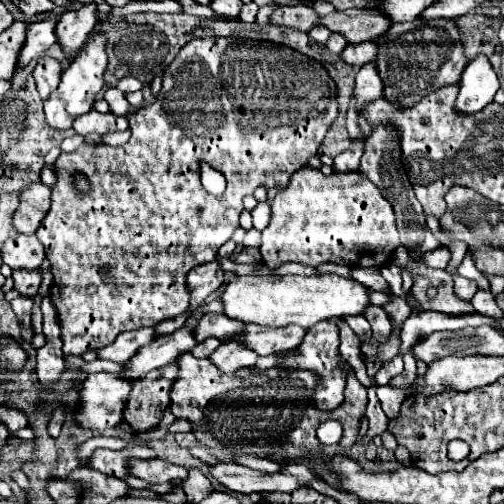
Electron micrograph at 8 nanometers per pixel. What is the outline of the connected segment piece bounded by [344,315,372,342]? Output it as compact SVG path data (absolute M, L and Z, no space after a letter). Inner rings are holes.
M356 315L352 316L352 318L350 318L350 316L346 316L344 320L346 320L346 324L348 324L348 326L350 326L354 332L358 332L358 336L362 338L362 342L364 342L364 340L366 340L366 338L372 334L370 324L368 324L368 320L366 320L364 316Z

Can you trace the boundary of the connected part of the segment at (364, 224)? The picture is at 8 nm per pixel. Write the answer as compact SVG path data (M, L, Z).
M304 166L296 174L290 176L290 184L286 190L278 192L272 202L272 220L268 228L262 232L262 262L268 268L276 268L284 262L298 262L306 266L320 266L322 262L334 264L354 264L354 266L380 266L390 260L394 248L400 246L398 228L394 210L388 200L380 196L380 190L362 174L362 172L346 172L346 174L330 174L324 176L320 170Z

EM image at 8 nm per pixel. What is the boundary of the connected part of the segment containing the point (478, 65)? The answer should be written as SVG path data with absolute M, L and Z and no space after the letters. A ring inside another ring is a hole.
M478 54L462 72L460 94L456 100L458 112L478 112L494 100L500 88L500 78L484 54Z

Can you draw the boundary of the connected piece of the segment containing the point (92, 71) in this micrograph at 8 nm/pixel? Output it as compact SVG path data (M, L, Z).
M92 34L90 40L82 46L78 56L70 62L70 66L62 72L60 86L44 100L44 114L48 126L57 130L67 130L72 127L74 118L86 114L92 110L94 98L104 86L104 70L106 70L108 58L104 54L104 36L102 34Z

